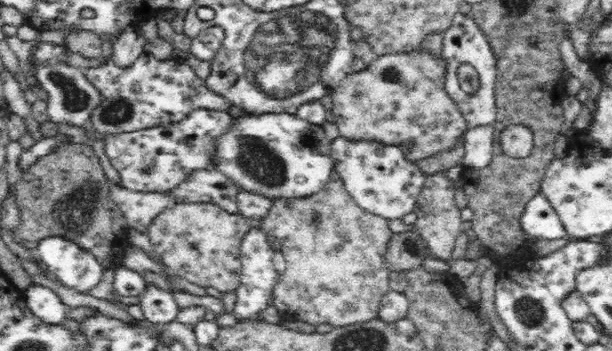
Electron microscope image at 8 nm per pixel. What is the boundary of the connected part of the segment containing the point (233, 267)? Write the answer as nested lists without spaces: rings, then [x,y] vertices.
[[[184,202],[158,216],[149,237],[170,273],[198,286],[213,286],[225,295],[238,288],[241,243],[254,227],[260,228],[258,217],[228,213],[214,203]]]

